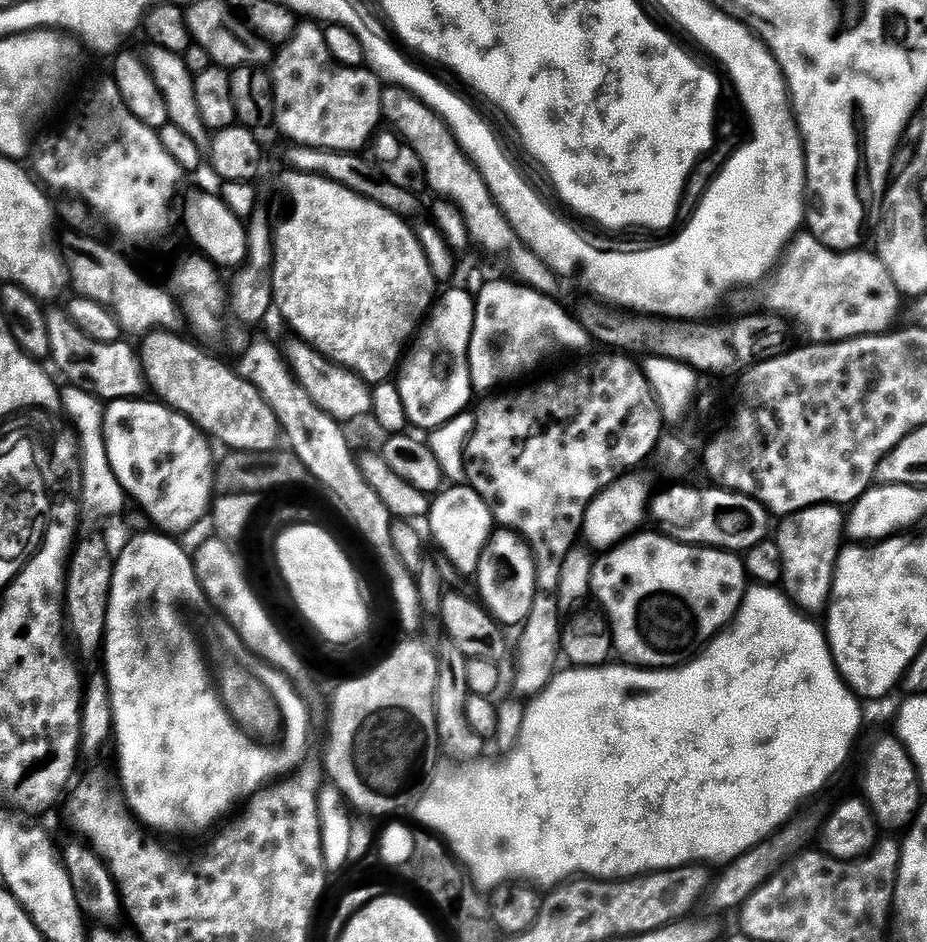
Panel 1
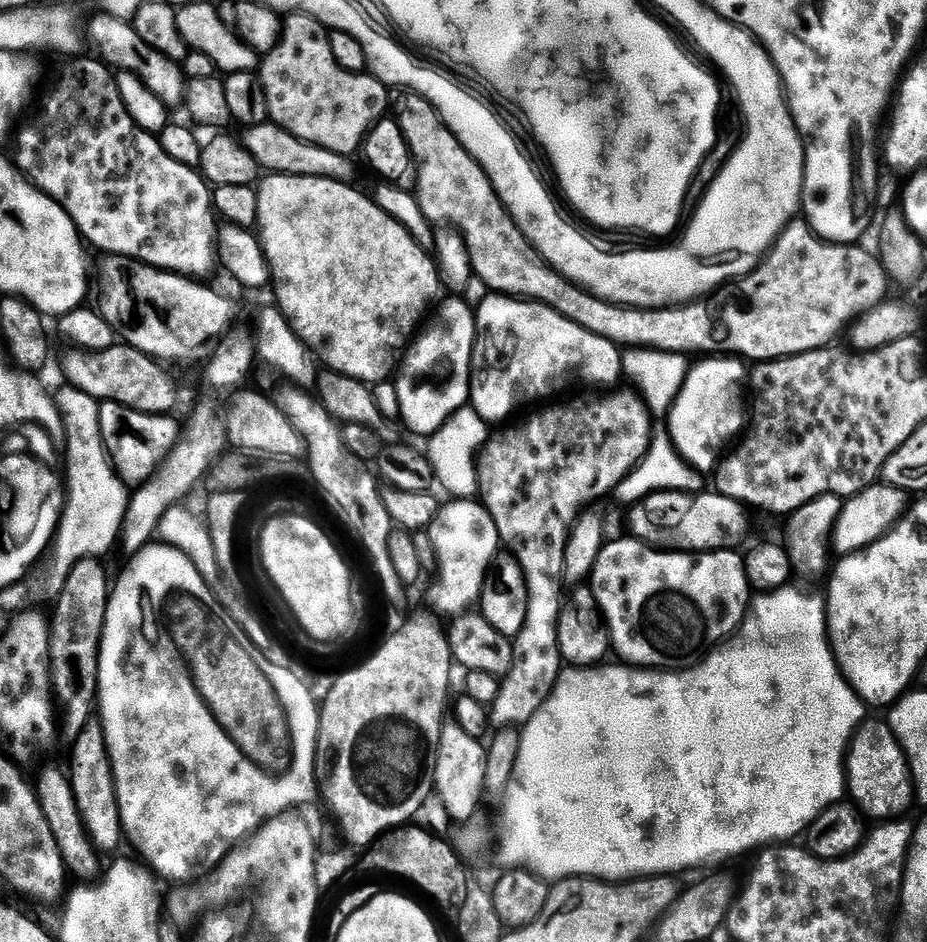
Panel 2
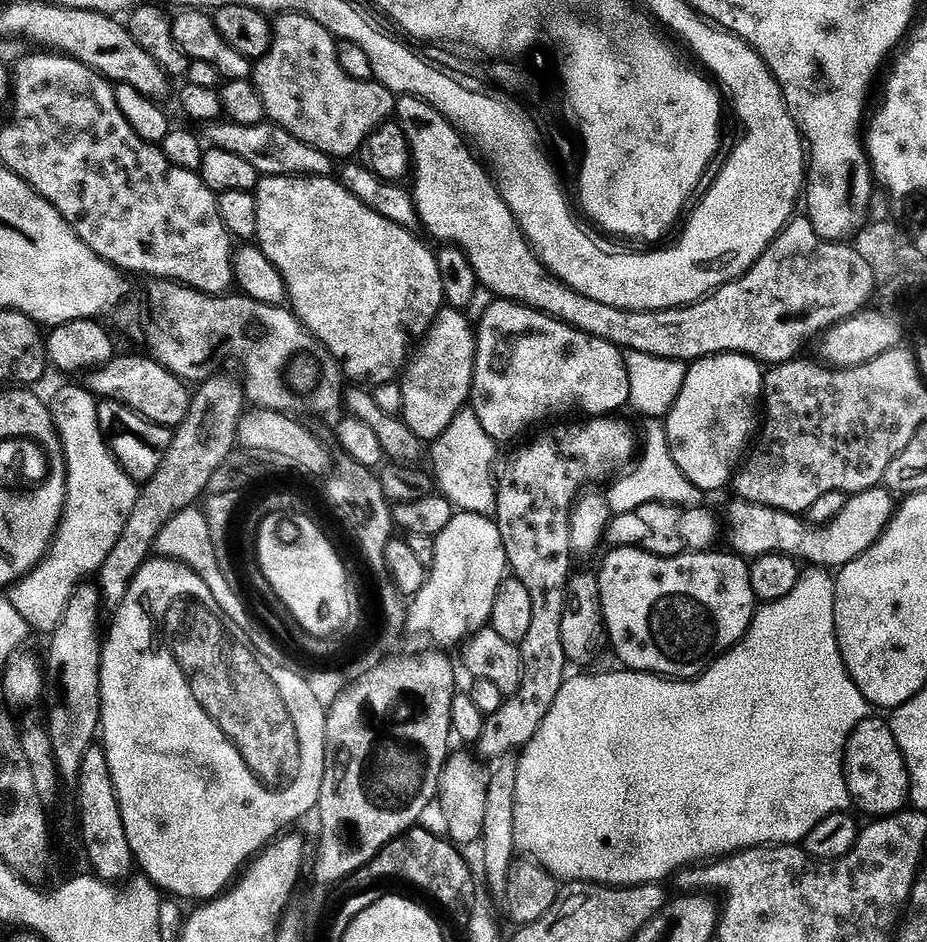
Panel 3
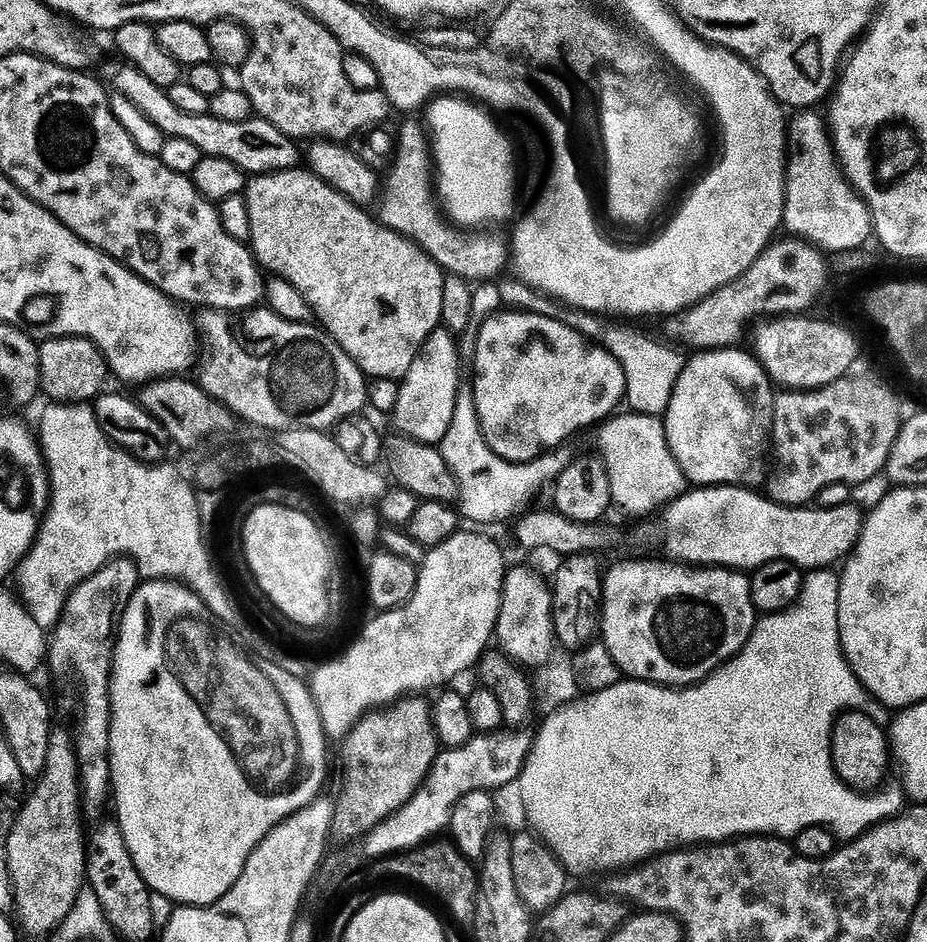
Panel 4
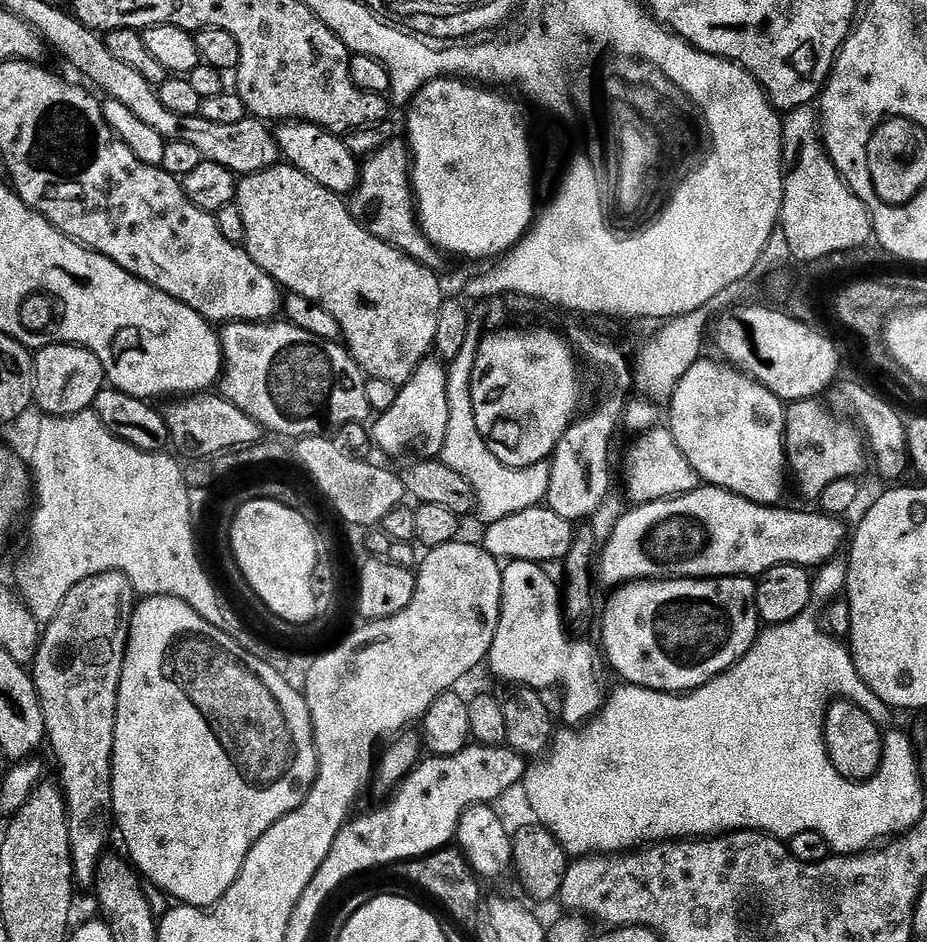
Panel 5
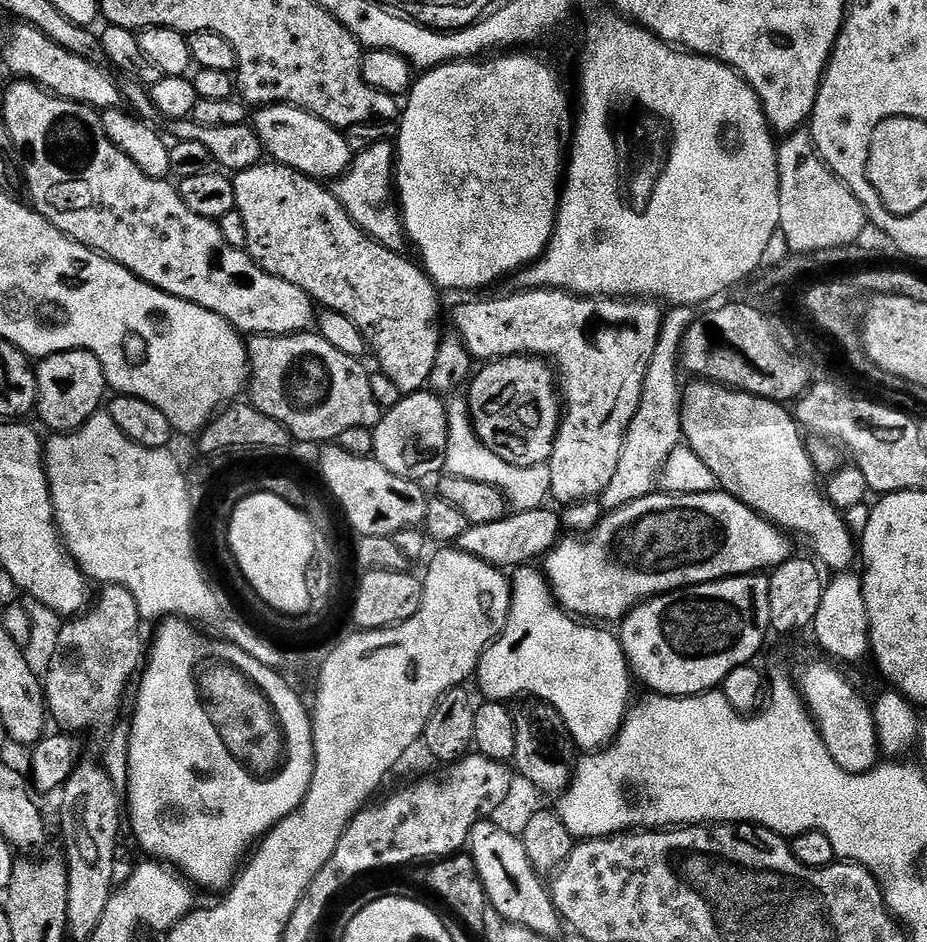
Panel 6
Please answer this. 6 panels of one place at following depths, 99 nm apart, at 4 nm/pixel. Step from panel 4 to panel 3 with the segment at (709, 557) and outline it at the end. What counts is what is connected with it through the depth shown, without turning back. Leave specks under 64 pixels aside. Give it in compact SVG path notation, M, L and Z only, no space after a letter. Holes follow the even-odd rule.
M883 486L870 489L869 492L857 492L847 501L844 509L822 527L815 528L807 524L804 518L791 512L780 512L777 508L764 508L760 504L736 502L729 514L732 523L733 553L745 558L768 556L771 552L783 552L812 566L823 566L828 570L839 570L845 564L855 560L867 548L876 543L877 538L888 527L888 521L894 515L893 493Z

